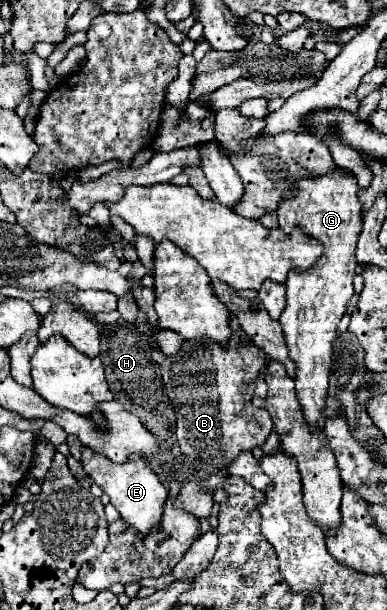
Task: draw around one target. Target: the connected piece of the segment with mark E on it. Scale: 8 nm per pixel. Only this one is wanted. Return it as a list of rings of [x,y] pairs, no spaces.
[[[84,446],[82,448],[82,466],[84,466],[84,472],[110,496],[110,502],[116,506],[116,510],[126,520],[126,524],[130,524],[132,528],[136,528],[142,534],[150,532],[154,526],[160,524],[162,508],[168,498],[166,496],[168,490],[162,486],[162,482],[158,480],[158,476],[152,472],[152,468],[146,464],[144,458],[130,456],[130,460],[126,460],[124,464],[116,464],[116,462],[108,460],[106,456],[100,456],[92,448]]]

